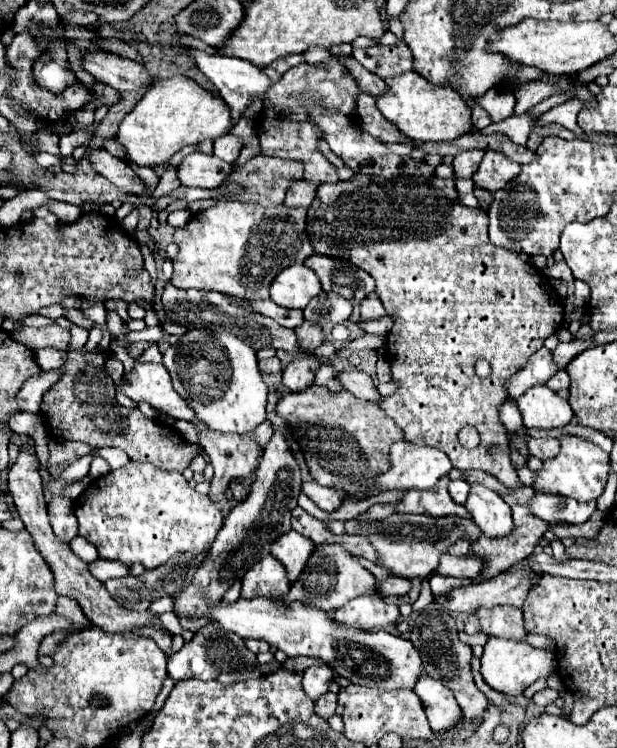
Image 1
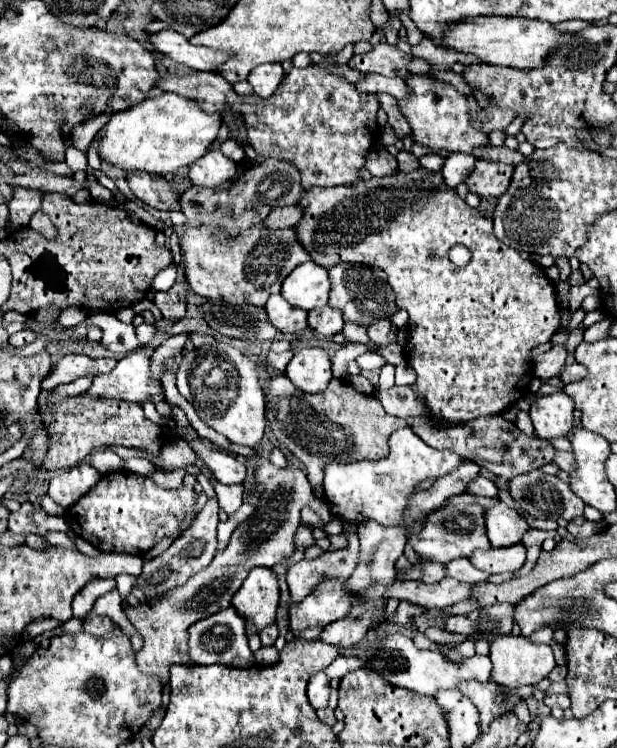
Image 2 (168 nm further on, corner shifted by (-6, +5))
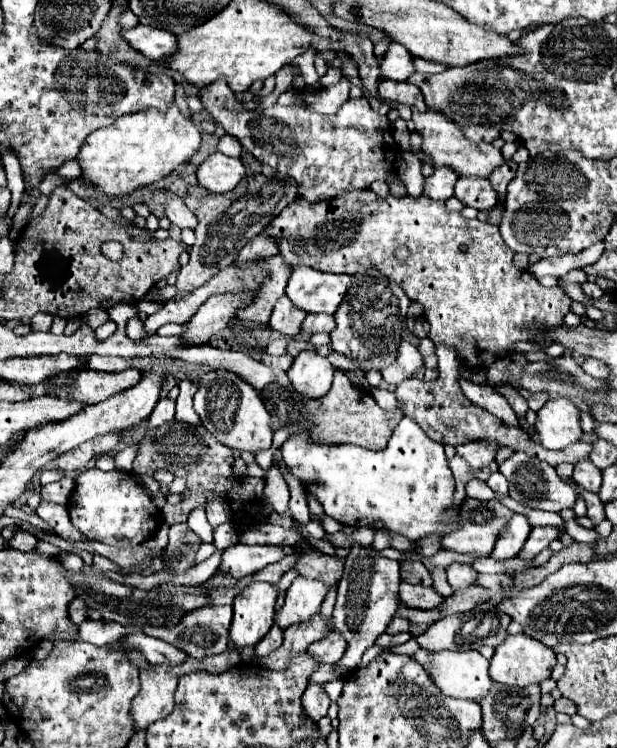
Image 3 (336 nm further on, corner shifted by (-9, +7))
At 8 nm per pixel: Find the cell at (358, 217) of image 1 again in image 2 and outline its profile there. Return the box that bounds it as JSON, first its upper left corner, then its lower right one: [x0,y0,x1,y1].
[295,167,559,423]

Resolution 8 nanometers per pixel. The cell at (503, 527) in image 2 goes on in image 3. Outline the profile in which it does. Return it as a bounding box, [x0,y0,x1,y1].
[492,515,530,561]

